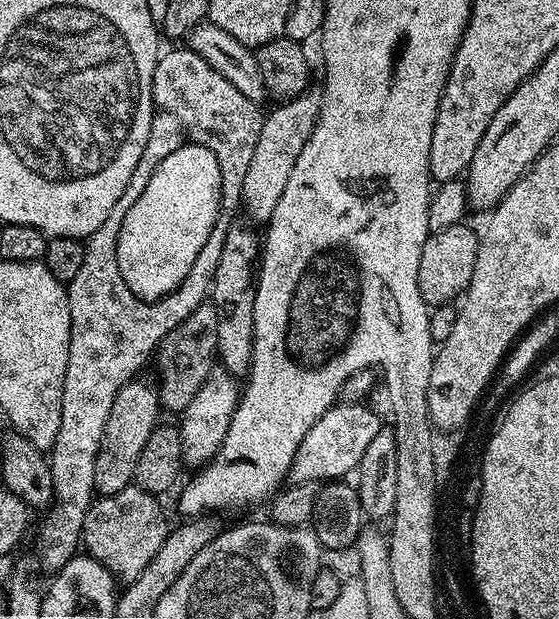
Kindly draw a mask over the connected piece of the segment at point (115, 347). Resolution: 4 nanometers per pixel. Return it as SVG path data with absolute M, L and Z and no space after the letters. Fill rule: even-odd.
M183 49L183 51L170 51L161 56L154 70L154 84L152 85L152 93L154 94L154 120L152 121L152 129L148 133L148 145L144 145L144 153L140 157L140 161L136 165L136 169L132 173L132 181L128 181L128 189L124 189L124 193L120 197L120 201L116 201L116 205L112 205L112 213L108 213L108 221L104 221L104 225L100 225L100 229L96 229L96 233L92 233L85 240L84 246L86 252L84 253L84 265L80 265L80 270L76 272L76 277L72 277L68 281L68 290L66 296L68 297L68 309L70 310L70 340L68 341L68 365L64 373L64 385L62 386L62 412L60 413L60 433L56 433L56 441L48 455L48 462L50 465L50 472L52 473L52 481L54 482L54 498L52 506L45 512L46 520L42 523L42 528L38 531L38 543L42 546L42 567L49 573L56 573L66 562L73 559L80 547L80 540L82 538L82 526L84 525L84 517L88 513L91 503L96 498L96 484L94 478L96 477L96 457L98 452L102 450L102 438L104 437L104 425L108 421L108 413L112 413L112 401L116 401L116 393L124 386L125 383L130 382L139 374L138 370L145 365L146 362L151 362L152 356L157 352L158 344L162 342L162 338L168 333L172 333L172 329L176 329L180 325L180 321L184 321L191 313L194 312L199 305L207 298L210 282L214 280L214 270L216 269L216 261L220 261L220 249L224 245L224 237L228 233L231 223L235 222L236 215L234 210L239 210L242 201L242 186L244 185L244 173L248 173L248 161L252 161L252 153L256 149L256 137L260 137L260 129L262 128L262 121L264 118L259 104L248 101L248 97L244 97L244 93L240 93L240 89L236 89L236 85L232 85L232 81L228 81L228 77L220 77L220 73L216 73L216 69L212 69L212 65L208 65L208 61L204 61L204 57L200 57L192 50ZM186 143L199 143L202 146L207 146L208 149L216 155L216 160L222 167L222 202L219 209L218 219L215 222L214 228L208 235L206 241L206 251L202 251L202 255L198 254L198 267L194 267L194 275L190 275L190 279L186 279L186 287L182 287L182 291L178 291L178 295L170 295L170 299L166 299L166 303L145 303L143 300L137 300L133 295L128 285L124 283L121 277L120 266L117 265L117 238L120 236L121 223L124 217L128 214L128 209L132 208L133 202L140 197L144 191L144 187L148 185L149 179L153 175L153 171L160 161L164 160L174 149L180 149Z

